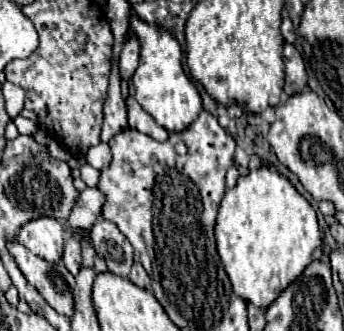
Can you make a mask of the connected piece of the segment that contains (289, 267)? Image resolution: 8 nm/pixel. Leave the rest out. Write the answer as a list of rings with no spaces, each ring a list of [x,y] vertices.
[[[268,167],[250,171],[246,177],[238,179],[234,189],[226,191],[220,203],[214,231],[218,255],[224,263],[234,293],[244,301],[260,307],[262,311],[266,311],[266,307],[278,299],[282,289],[286,289],[306,269],[306,265],[310,265],[312,251],[322,245],[316,211],[286,177],[282,177],[278,171],[270,171]]]

